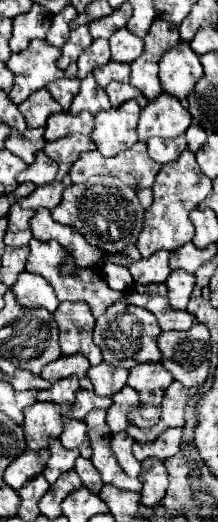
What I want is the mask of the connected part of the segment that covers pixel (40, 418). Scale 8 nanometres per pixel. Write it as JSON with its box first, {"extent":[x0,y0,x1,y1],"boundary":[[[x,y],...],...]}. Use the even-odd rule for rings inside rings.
{"extent":[24,402,62,450],"boundary":[[[36,402],[24,408],[24,436],[30,450],[48,448],[50,438],[58,438],[62,434],[62,414],[58,404],[54,402]]]}

